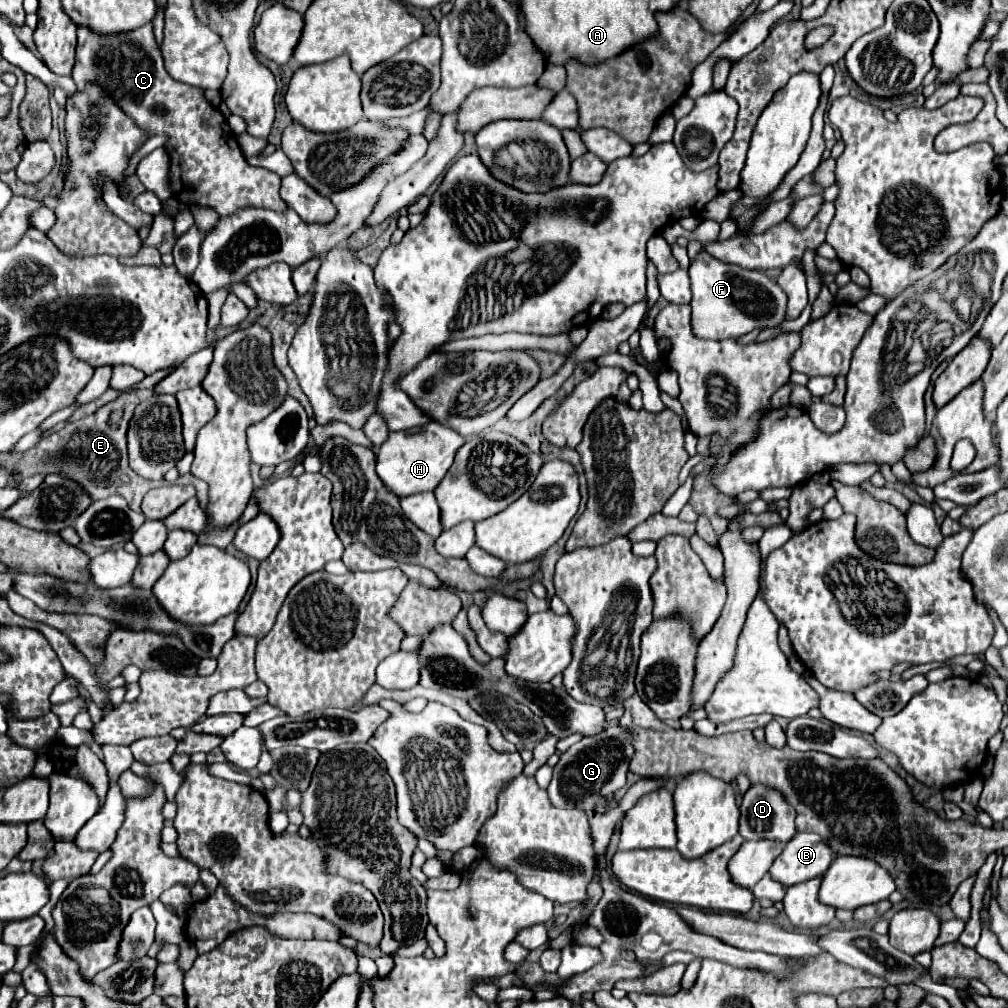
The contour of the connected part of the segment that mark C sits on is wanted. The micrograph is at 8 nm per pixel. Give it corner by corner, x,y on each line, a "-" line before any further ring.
152,24
136,32
126,32
124,36
92,36
88,30
78,28
72,80
78,88
100,84
140,128
152,136
170,136
166,144
170,154
170,184
174,198
180,202
210,206
220,216
228,216
246,204
276,210
286,208
278,194
280,176
266,168
250,166
222,112
204,98
200,88
176,82
166,72

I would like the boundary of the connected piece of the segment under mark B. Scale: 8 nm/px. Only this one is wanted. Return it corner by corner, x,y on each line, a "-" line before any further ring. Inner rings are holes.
796,832
784,852
774,860
770,874
784,886
806,882
828,870
834,858
832,848
816,832

